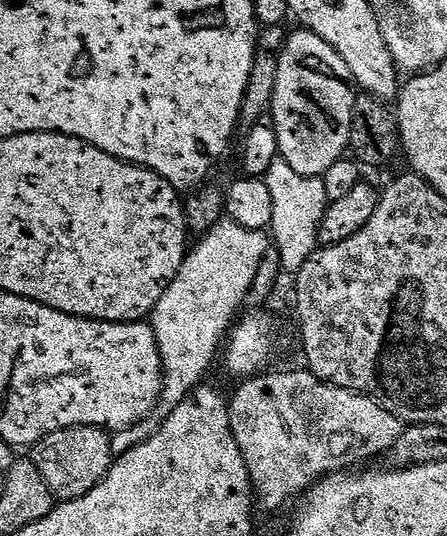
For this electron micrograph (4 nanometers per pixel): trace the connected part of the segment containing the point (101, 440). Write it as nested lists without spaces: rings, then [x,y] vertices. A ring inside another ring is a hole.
[[[73,426],[54,433],[46,443],[39,443],[34,453],[37,468],[57,501],[83,498],[106,478],[114,463],[111,435],[97,426]],[[50,455],[60,456],[60,460],[46,460]]]

